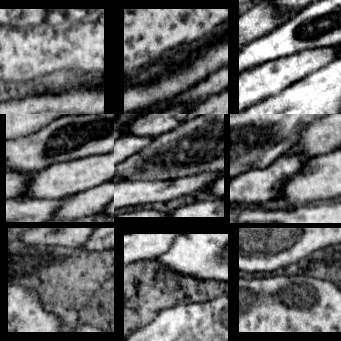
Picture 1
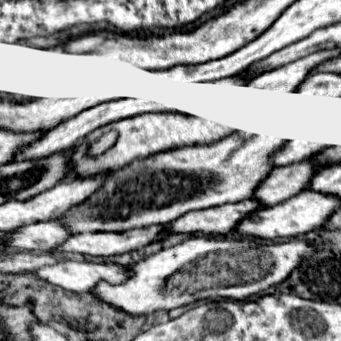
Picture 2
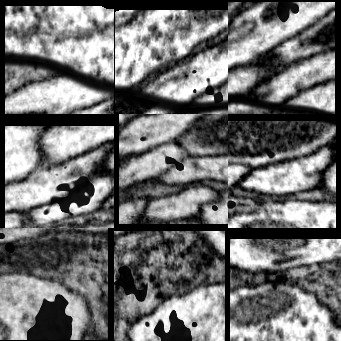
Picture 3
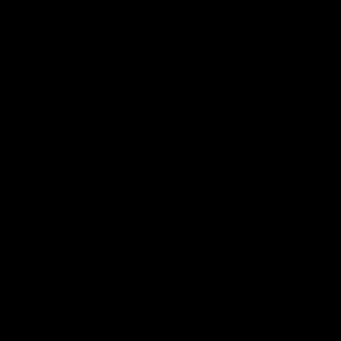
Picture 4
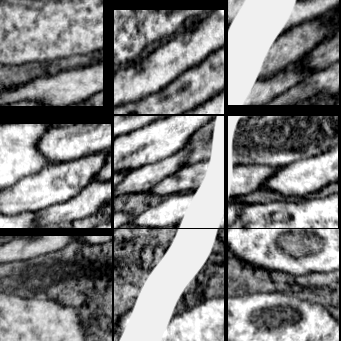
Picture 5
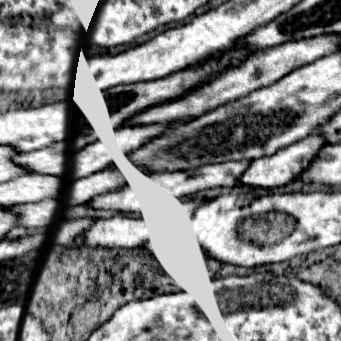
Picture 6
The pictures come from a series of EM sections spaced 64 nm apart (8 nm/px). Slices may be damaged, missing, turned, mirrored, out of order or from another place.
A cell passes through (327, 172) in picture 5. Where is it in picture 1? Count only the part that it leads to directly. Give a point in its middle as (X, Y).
(260, 186)

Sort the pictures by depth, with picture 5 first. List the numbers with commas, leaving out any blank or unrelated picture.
5, 3, 6, 1, 2

